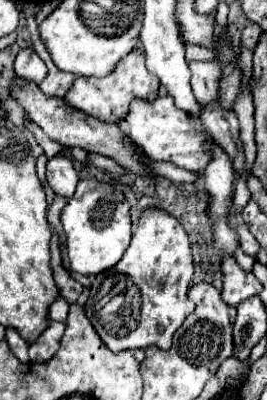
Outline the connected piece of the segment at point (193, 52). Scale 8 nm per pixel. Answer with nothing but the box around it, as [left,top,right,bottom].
[185,44,216,63]

